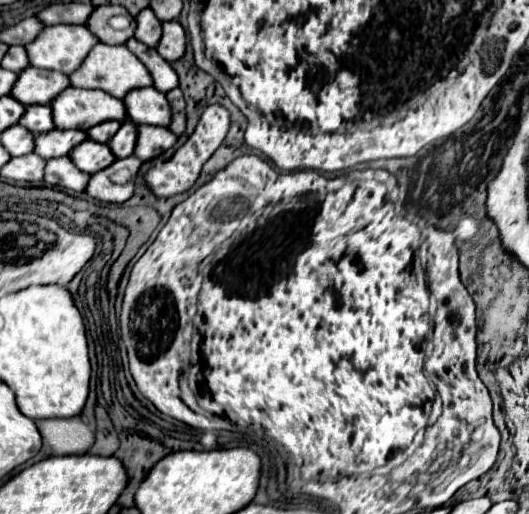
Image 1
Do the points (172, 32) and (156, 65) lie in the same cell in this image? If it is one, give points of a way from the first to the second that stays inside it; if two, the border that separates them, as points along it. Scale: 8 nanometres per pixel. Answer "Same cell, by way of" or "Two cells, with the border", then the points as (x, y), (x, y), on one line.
Two cells, with the border (156, 47), (156, 49), (159, 51), (159, 54), (161, 54), (161, 56), (165, 60), (167, 60), (167, 62), (172, 63)

